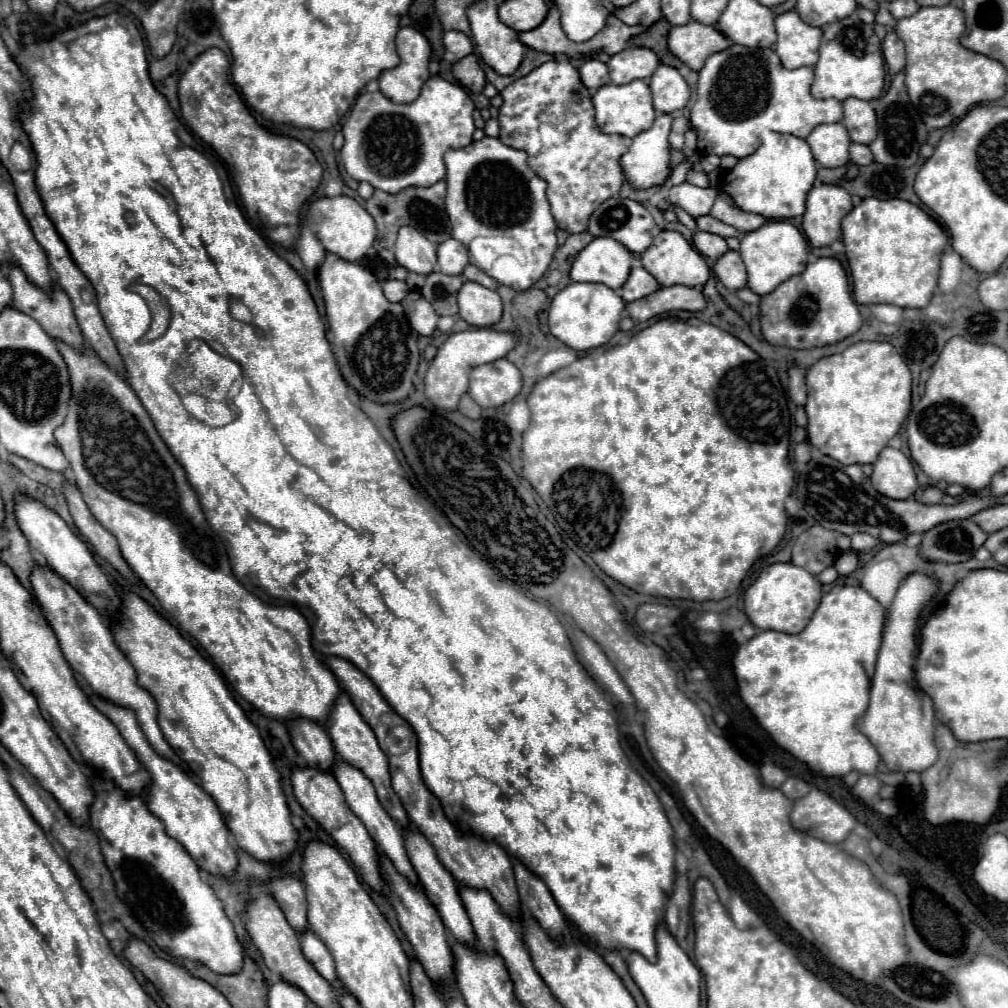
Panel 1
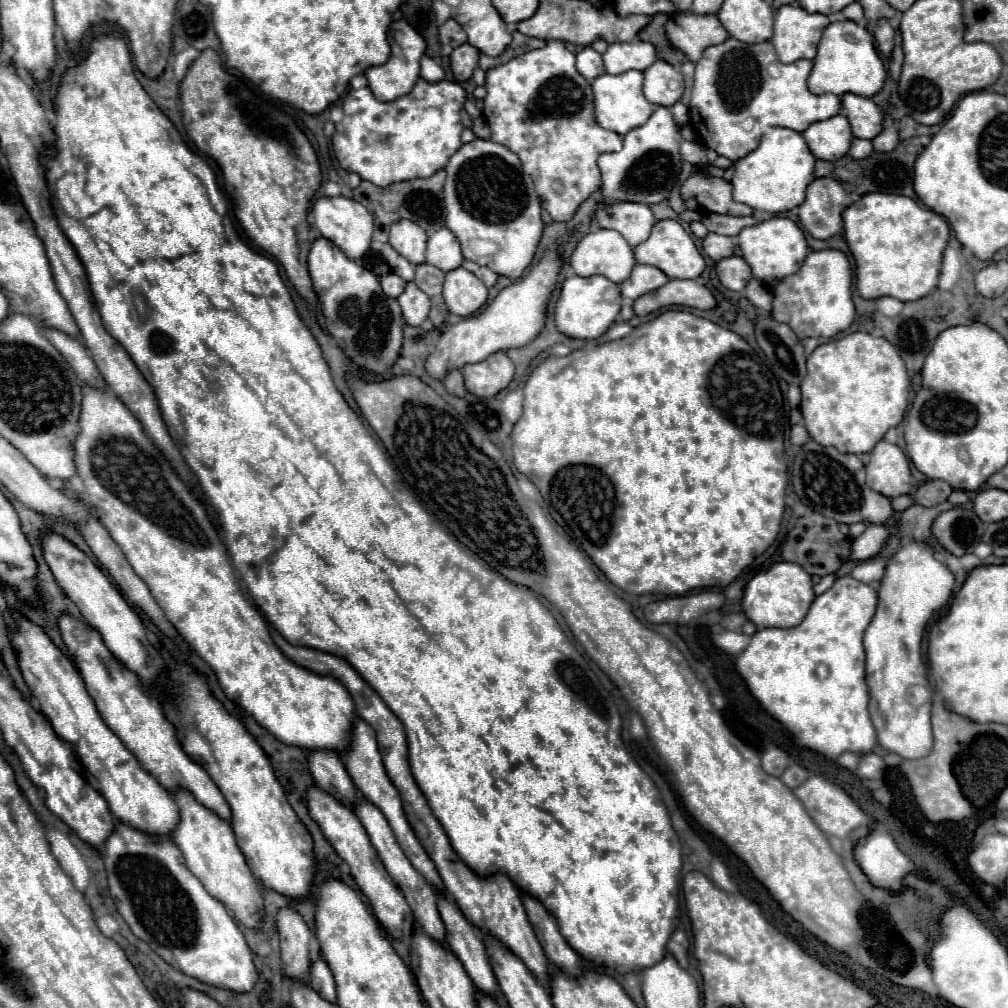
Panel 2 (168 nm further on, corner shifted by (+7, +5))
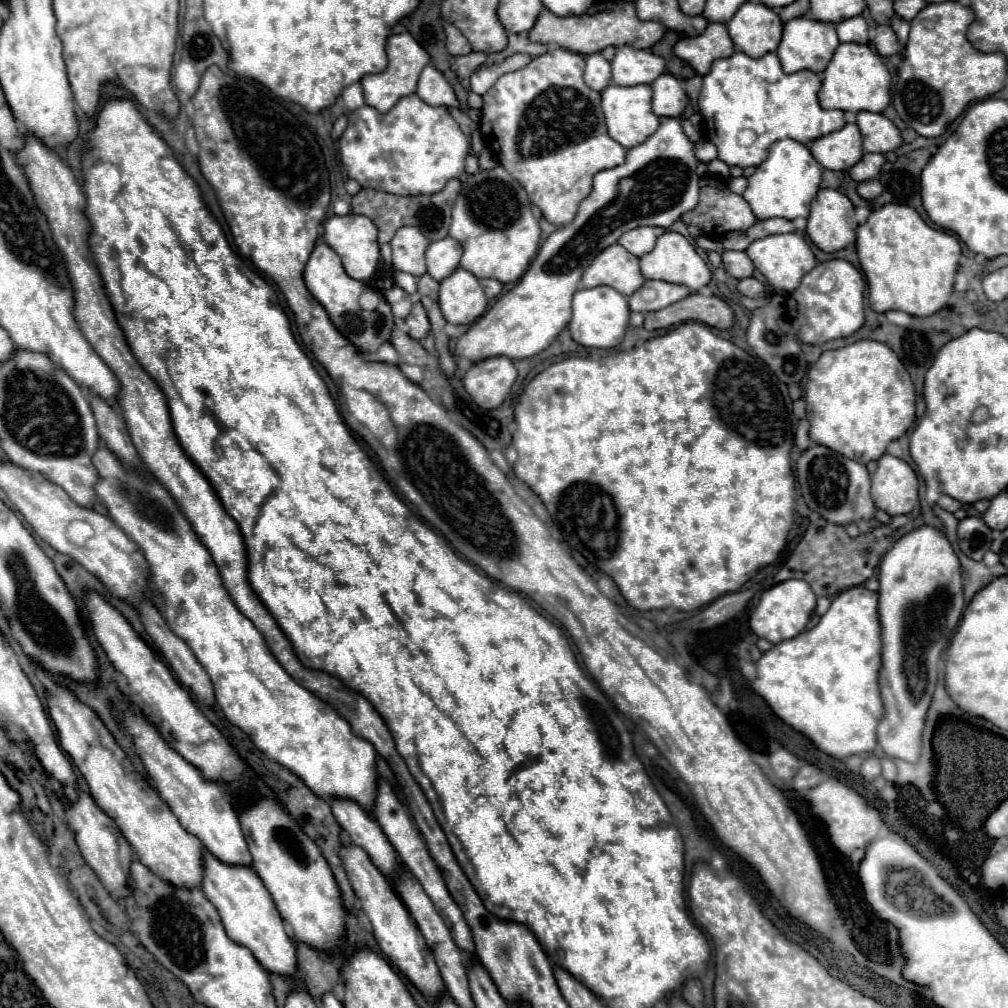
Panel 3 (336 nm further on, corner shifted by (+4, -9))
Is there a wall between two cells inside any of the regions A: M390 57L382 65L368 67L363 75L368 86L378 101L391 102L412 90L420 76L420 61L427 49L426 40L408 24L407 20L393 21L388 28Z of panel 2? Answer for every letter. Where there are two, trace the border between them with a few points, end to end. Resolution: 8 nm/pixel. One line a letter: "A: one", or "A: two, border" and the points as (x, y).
A: one

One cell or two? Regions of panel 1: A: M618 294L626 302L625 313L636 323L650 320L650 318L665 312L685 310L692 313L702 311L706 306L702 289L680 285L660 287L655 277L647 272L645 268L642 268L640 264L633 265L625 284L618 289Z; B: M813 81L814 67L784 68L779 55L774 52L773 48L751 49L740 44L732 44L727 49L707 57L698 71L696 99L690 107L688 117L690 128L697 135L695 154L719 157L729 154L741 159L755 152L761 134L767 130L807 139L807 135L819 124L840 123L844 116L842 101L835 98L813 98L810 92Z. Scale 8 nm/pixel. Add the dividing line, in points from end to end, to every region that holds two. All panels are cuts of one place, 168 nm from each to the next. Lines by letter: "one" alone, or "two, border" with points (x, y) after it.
A: two, border (659, 287), (645, 297), (640, 297), (626, 303)
B: one

